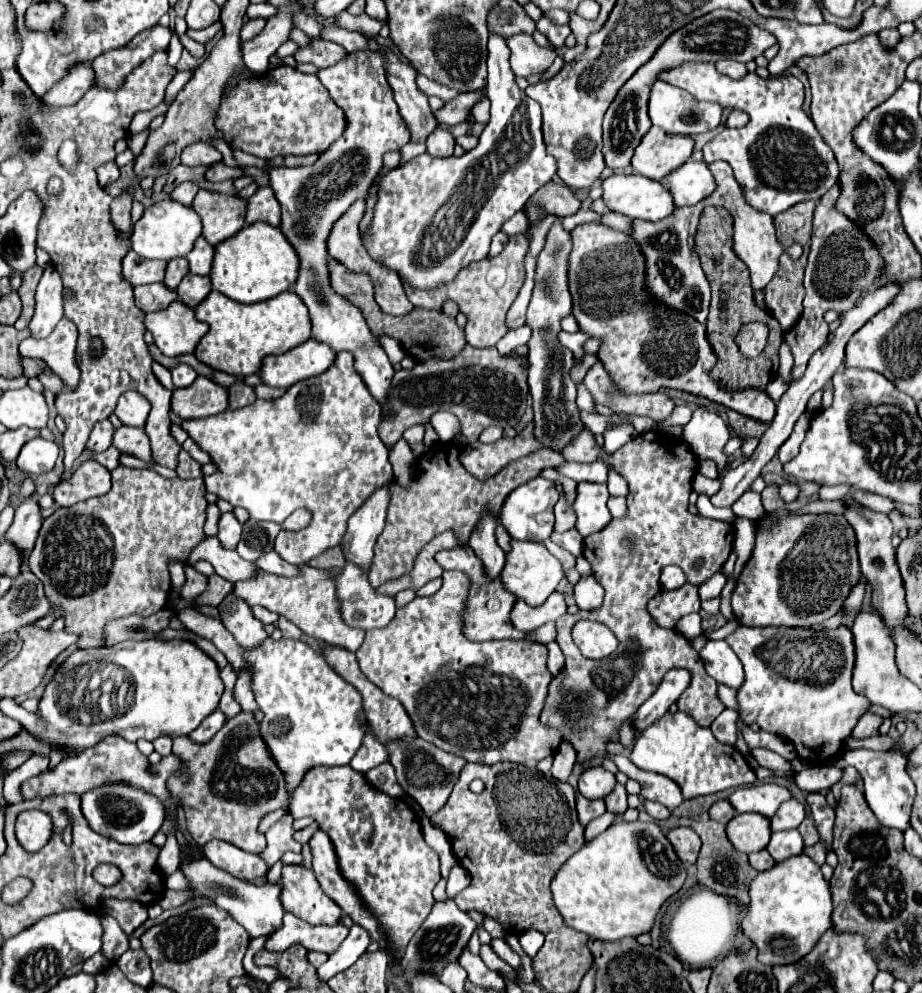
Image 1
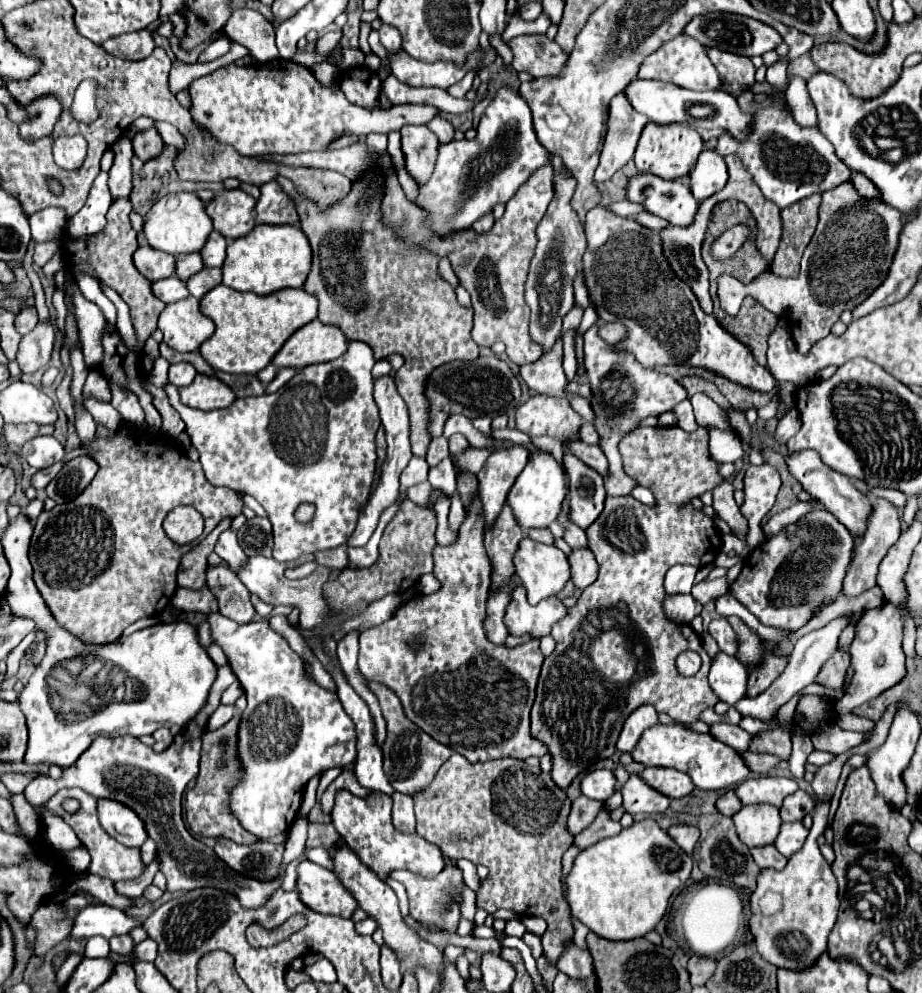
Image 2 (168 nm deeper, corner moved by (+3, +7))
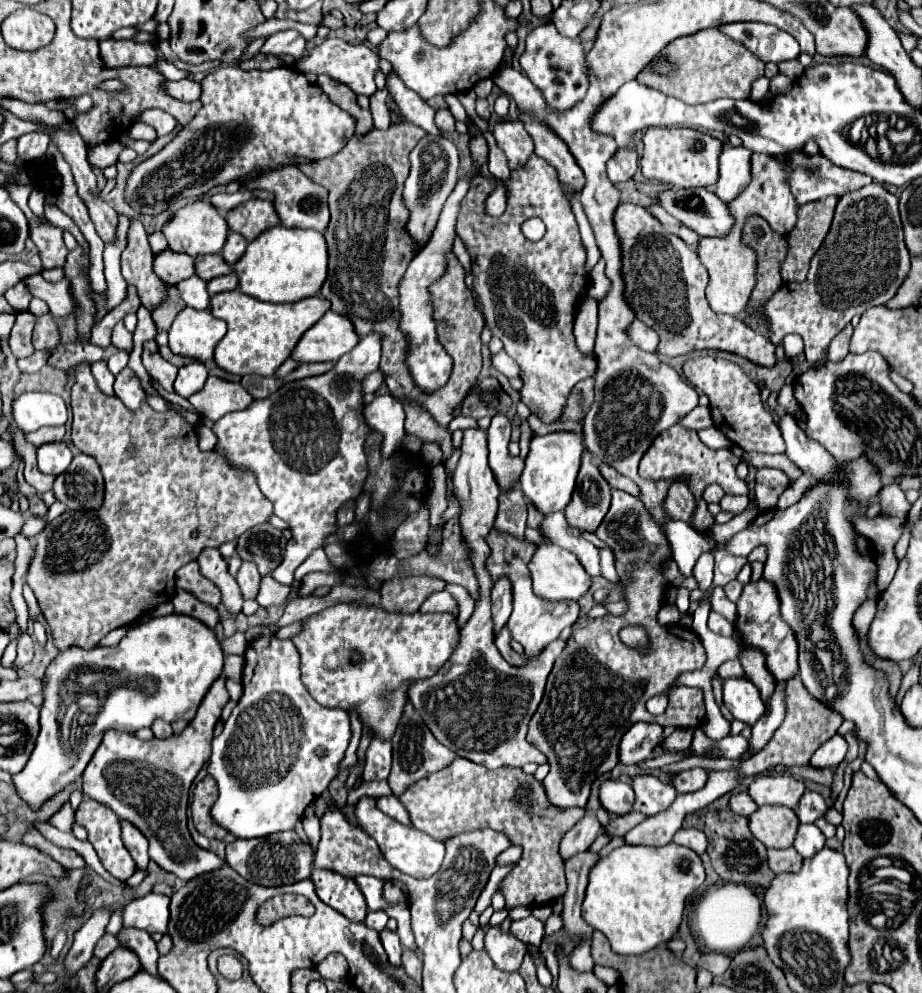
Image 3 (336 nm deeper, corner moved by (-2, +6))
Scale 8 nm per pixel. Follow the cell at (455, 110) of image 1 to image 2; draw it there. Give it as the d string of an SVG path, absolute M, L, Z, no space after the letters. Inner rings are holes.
M287 59L245 67L229 63L193 81L189 93L193 123L209 131L217 143L231 145L247 157L323 151L341 135L399 131L403 125L425 125L439 115L429 105L393 105L387 111L353 105L339 89L321 85L311 69Z

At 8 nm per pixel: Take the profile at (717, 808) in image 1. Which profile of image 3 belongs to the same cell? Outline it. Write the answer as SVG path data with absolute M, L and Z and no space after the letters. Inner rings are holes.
M738 792L738 794L732 794L730 798L730 810L740 814L740 816L750 816L758 806L754 804L754 800L746 794L746 792Z

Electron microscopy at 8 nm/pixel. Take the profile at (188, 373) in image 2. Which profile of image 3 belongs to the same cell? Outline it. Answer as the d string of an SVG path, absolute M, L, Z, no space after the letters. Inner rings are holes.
M194 362L194 364L188 364L188 366L182 366L178 370L178 378L174 382L174 390L182 396L182 398L188 398L192 396L194 392L198 392L204 382L208 378L208 370L204 364L200 362Z

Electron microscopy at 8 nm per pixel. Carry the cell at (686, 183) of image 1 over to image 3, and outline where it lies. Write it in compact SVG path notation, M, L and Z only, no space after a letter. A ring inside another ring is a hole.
M724 146L720 154L720 178L716 180L714 194L728 202L736 198L750 182L750 150Z

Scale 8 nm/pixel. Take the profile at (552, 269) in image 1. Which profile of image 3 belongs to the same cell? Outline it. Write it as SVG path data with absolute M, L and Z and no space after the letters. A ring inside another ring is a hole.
M520 114L520 120L526 124L526 130L534 138L536 156L544 158L550 166L556 168L560 188L562 188L564 196L570 200L572 194L576 194L584 188L582 168L576 164L568 146L552 130L548 130L548 126L532 122L530 116L526 116L526 114Z

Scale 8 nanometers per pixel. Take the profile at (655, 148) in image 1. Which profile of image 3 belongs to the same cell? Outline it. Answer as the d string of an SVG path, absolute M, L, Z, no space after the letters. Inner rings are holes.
M648 128L642 142L644 150L640 168L646 178L668 182L676 188L700 188L712 186L712 182L716 182L722 142L712 138L710 134L692 128Z

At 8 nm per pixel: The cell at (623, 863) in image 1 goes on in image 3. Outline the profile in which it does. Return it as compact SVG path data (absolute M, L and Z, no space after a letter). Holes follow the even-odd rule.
M674 842L666 846L624 844L590 870L582 918L600 930L616 954L644 954L666 944L678 930L686 898L704 882L700 856Z

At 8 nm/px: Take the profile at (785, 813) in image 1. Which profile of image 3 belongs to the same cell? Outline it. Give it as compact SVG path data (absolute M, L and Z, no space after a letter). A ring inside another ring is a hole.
M806 790L804 798L800 798L800 802L798 802L794 812L796 812L800 824L806 824L806 822L814 822L814 820L822 818L826 814L826 810L828 810L826 800L818 792Z

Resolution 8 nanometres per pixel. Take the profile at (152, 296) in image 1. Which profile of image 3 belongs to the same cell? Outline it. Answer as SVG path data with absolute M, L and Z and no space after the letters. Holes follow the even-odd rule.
M190 276L182 282L178 282L176 290L178 290L180 298L184 300L184 304L190 306L190 308L206 310L208 304L210 304L210 294L206 292L206 282L196 278L196 276Z

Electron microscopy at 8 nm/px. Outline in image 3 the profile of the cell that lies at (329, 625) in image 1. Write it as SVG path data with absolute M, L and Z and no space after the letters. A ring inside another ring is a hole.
M372 738L368 752L366 752L366 766L364 766L364 780L384 780L390 774L392 762L392 746L384 738Z

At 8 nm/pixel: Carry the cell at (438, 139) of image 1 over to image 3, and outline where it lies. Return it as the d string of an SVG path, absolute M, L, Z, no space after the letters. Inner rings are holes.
M438 110L436 112L436 126L438 130L442 130L444 136L450 136L454 134L454 116L448 112L448 110Z

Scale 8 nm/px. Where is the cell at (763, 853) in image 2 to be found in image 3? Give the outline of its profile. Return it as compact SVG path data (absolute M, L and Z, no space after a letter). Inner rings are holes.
M794 848L784 850L768 850L768 866L774 874L780 872L798 872L802 866L802 856Z

